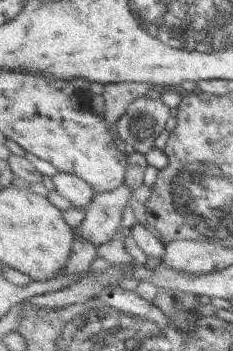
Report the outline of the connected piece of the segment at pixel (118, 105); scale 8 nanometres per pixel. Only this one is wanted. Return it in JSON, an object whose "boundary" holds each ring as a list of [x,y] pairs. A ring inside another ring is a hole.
{"boundary":[[[120,82],[110,83],[105,86],[106,110],[103,115],[104,120],[109,124],[113,132],[114,126],[120,122],[120,119],[126,115],[132,104],[140,98],[154,94],[154,84],[146,82]]]}

